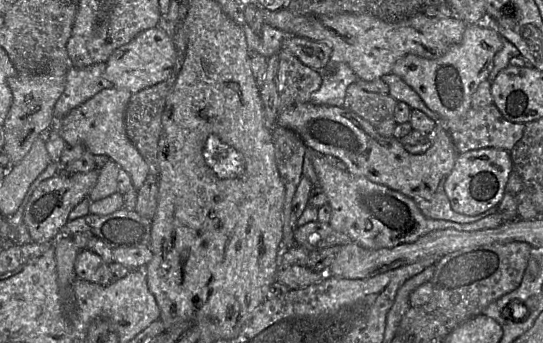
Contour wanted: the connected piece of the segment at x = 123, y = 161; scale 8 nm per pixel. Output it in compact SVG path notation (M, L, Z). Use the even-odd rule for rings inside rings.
M115 87L102 89L83 104L70 110L61 119L55 120L60 120L59 134L68 145L81 144L85 150L90 151L93 155L107 156L129 174L133 187L138 190L149 174L149 167L125 132L124 114L131 94L132 93L126 89L118 89Z

